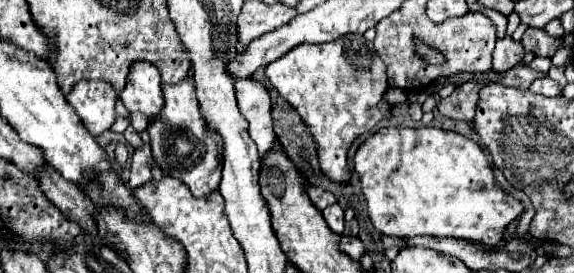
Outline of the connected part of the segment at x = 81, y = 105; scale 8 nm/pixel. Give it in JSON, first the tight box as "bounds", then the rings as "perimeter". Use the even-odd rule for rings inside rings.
{"bounds":[67,81,115,137],"perimeter":[[[79,81],[67,95],[67,103],[77,111],[93,137],[115,123],[115,101],[115,89],[101,81]]]}

